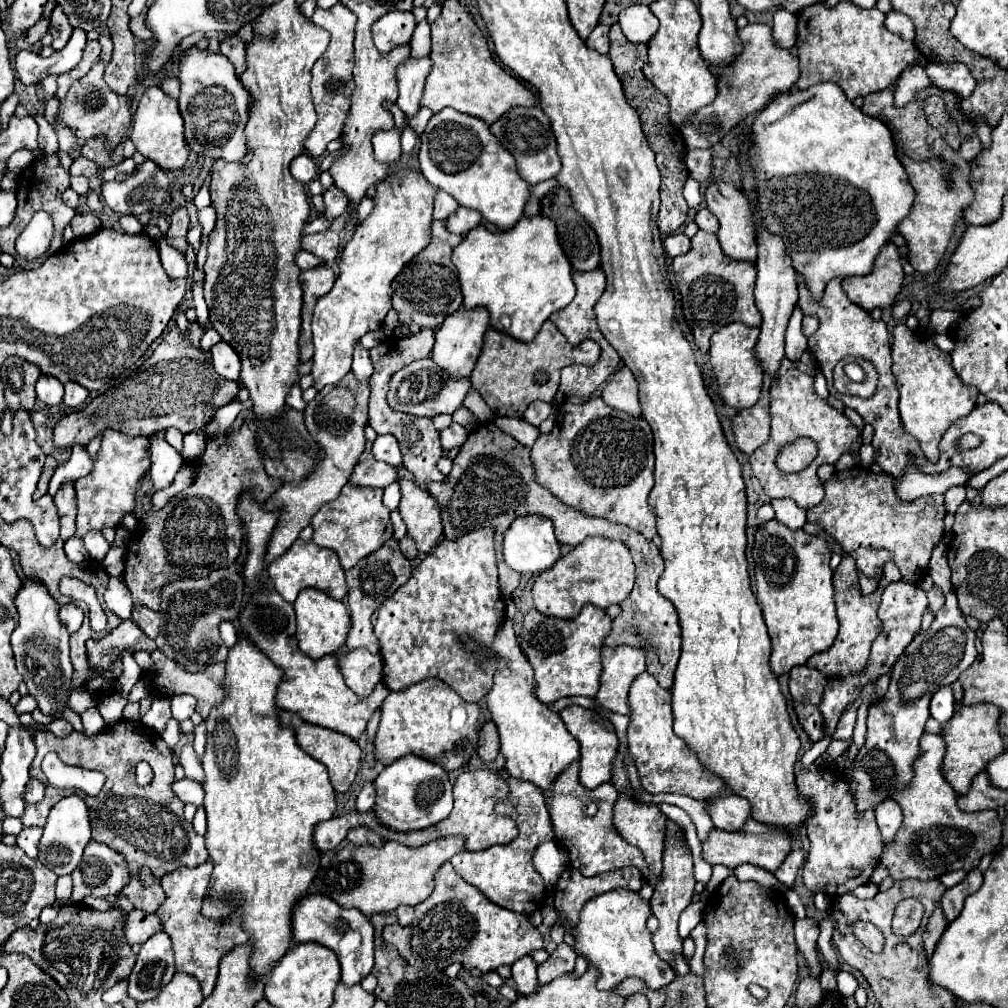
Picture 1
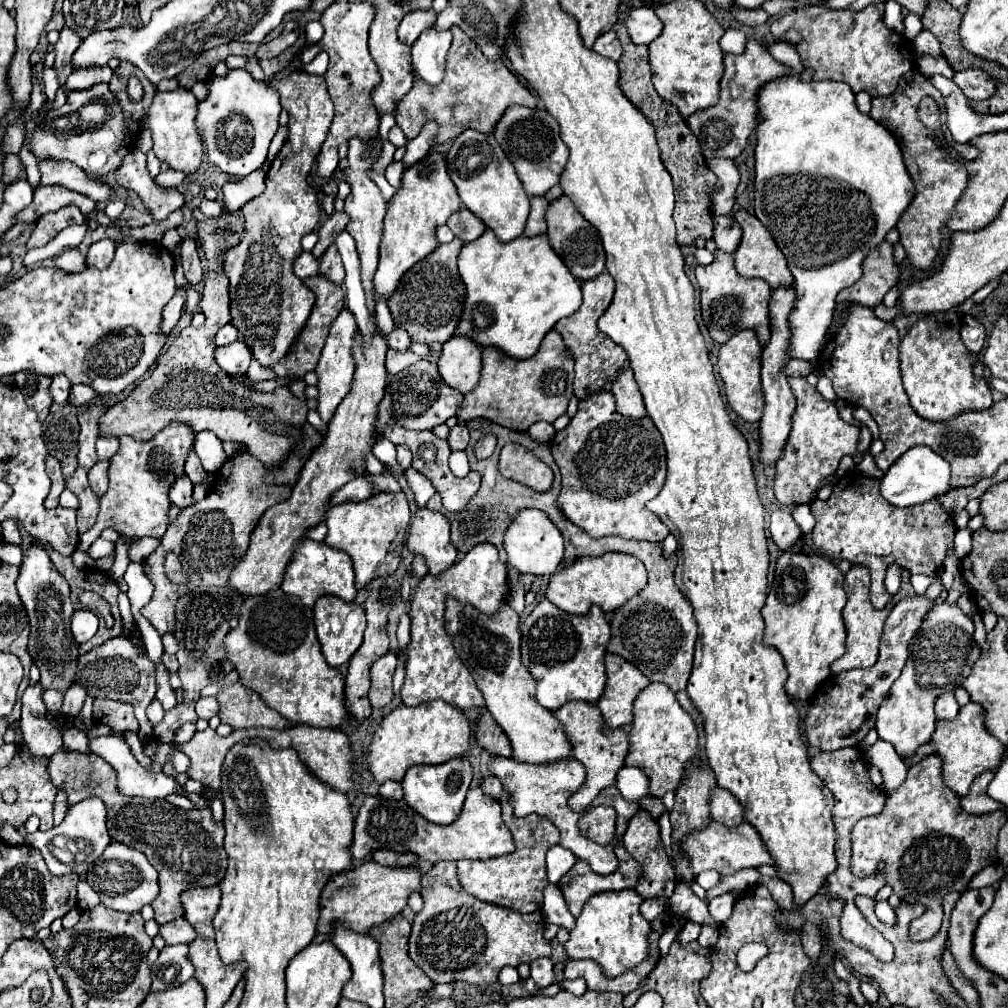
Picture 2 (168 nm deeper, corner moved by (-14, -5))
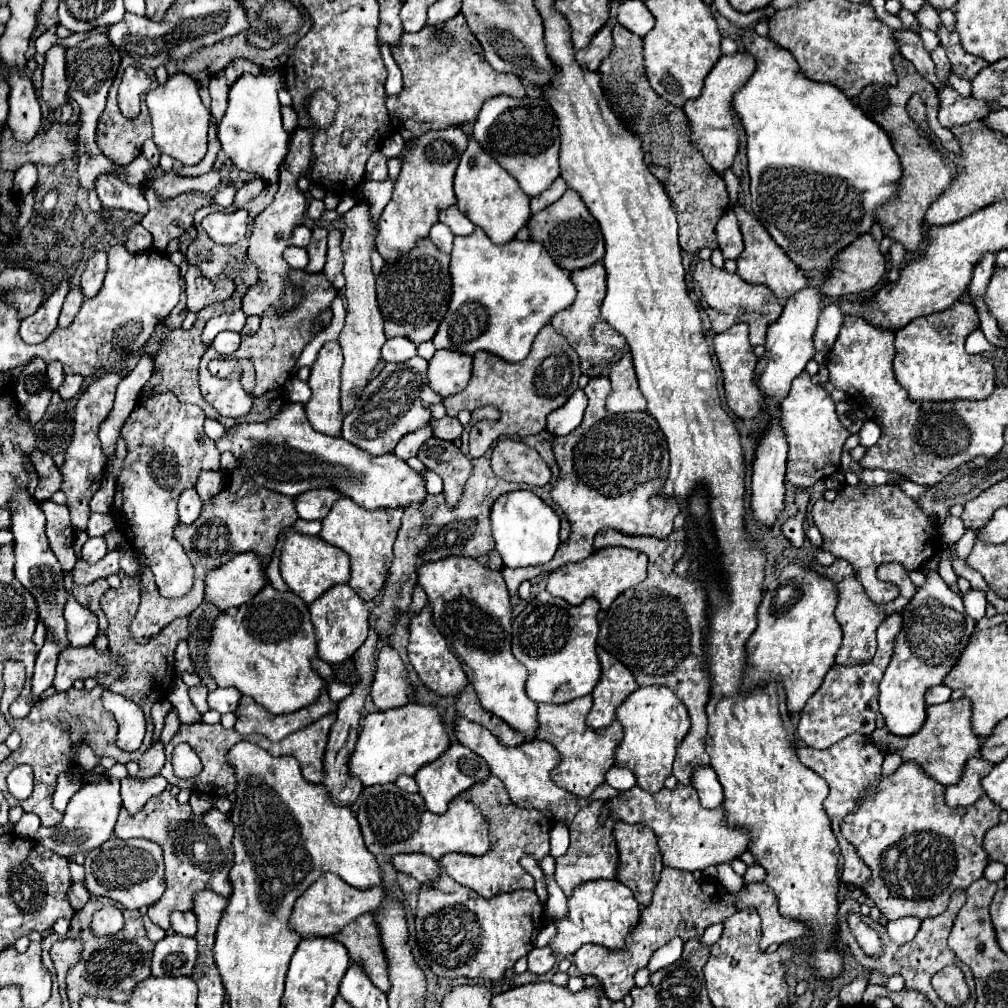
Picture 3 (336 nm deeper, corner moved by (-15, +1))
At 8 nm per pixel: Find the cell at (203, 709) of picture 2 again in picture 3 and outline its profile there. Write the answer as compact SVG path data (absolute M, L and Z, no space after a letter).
M216 688L214 692L208 694L208 704L212 710L226 714L226 712L236 712L240 704L240 692L236 688Z

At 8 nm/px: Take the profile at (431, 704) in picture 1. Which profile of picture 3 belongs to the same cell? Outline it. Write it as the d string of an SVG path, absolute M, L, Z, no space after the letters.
M412 702L396 710L364 716L356 746L348 760L348 772L352 778L358 778L362 786L396 782L400 774L414 776L422 766L434 762L448 746L450 738L438 718L438 710L434 706Z

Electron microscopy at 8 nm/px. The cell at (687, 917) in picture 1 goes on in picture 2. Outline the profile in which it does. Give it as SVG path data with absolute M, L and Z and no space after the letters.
M687 922L679 934L679 940L681 942L691 942L691 940L697 940L697 936L701 934L701 924L697 922Z

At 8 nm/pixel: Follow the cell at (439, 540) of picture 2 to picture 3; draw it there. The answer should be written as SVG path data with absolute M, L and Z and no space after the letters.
M448 558L432 564L424 564L420 568L418 584L424 588L428 596L428 604L432 608L434 626L448 640L450 648L462 662L462 670L468 676L468 682L474 686L474 692L480 698L484 710L500 716L518 732L524 732L526 738L536 734L536 702L528 700L524 692L524 676L528 676L526 668L512 656L510 640L512 640L512 604L506 590L506 582L500 572L490 570L474 558Z

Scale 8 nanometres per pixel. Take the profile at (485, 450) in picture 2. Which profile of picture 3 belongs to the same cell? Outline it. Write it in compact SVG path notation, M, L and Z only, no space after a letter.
M546 324L532 342L530 354L516 364L508 364L490 352L476 352L472 356L472 378L468 386L448 400L444 400L446 416L456 416L460 410L476 410L480 406L494 406L502 418L496 422L478 422L470 430L470 456L480 458L490 444L502 436L530 436L546 428L546 416L564 406L570 394L578 388L580 362L576 350L568 340Z

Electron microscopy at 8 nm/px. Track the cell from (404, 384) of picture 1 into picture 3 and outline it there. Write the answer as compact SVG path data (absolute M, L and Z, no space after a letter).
M420 356L406 362L386 364L382 372L362 390L356 406L344 416L342 438L374 456L380 456L392 452L402 436L426 426L430 420L430 404L442 402L442 398L428 388L426 368L428 362Z

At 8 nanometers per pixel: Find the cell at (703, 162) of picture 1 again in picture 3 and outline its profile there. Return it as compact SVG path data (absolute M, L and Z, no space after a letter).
M732 170L722 174L726 186L728 186L728 194L730 194L730 204L736 204L736 190L738 190L738 178L732 174Z

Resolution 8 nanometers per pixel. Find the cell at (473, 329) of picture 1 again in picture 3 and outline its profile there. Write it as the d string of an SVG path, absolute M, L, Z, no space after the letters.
M438 350L428 362L428 384L430 388L442 396L454 396L462 392L472 374L472 358L460 352Z

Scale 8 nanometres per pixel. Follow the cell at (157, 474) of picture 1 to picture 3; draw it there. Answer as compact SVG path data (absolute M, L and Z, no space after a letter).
M190 488L190 490L184 490L180 494L180 500L178 500L178 514L180 514L180 522L182 524L192 524L202 512L202 500L198 498L196 490Z

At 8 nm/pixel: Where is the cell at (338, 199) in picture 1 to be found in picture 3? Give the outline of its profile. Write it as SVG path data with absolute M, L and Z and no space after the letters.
M314 228L312 230L312 240L310 244L306 246L306 252L308 252L308 266L306 266L306 272L320 272L324 268L324 262L326 262L326 236L328 232L324 228Z

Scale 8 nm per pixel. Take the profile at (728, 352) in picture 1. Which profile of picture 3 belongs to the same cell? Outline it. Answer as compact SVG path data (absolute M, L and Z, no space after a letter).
M734 324L722 334L714 336L714 352L718 356L722 376L724 376L724 394L728 408L744 420L754 418L760 412L760 392L756 384L752 384L752 372L756 366L756 354L748 342L748 324Z

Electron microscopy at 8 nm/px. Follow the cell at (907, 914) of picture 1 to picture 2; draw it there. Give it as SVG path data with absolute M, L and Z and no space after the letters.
M929 754L921 762L913 764L907 772L907 780L891 794L887 794L885 810L879 816L863 818L853 828L853 860L851 870L857 876L869 876L877 872L879 862L885 862L885 880L893 886L893 892L903 902L921 902L925 906L925 914L911 922L909 926L909 938L913 942L923 942L933 938L939 932L943 908L941 898L949 892L965 892L969 880L989 864L997 866L997 834L1007 822L1005 810L999 810L995 814L987 816L971 816L961 808L959 796L951 792L943 784L943 762L939 754Z

